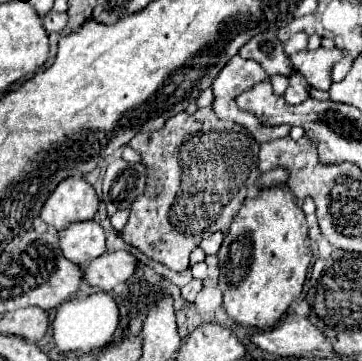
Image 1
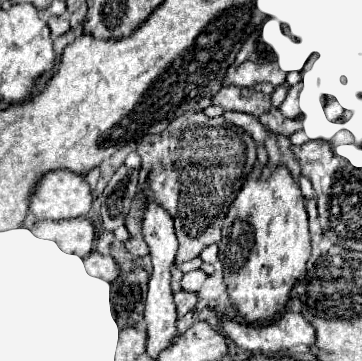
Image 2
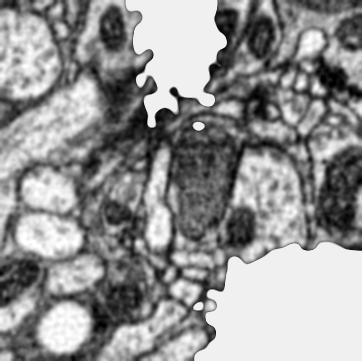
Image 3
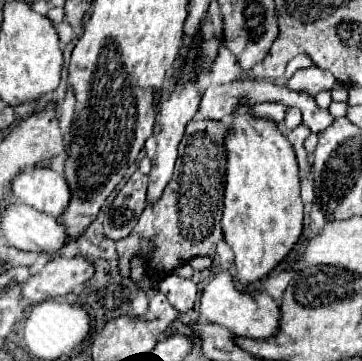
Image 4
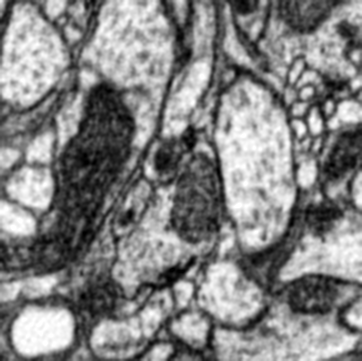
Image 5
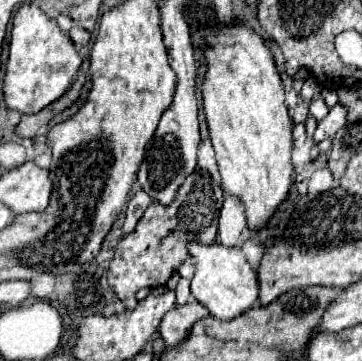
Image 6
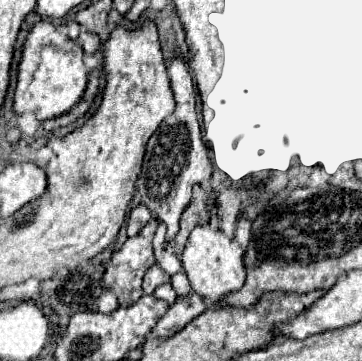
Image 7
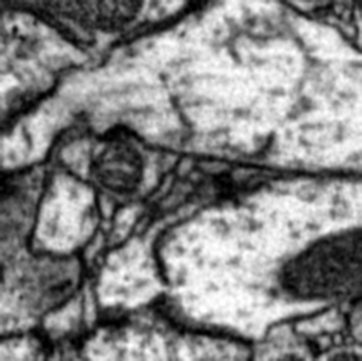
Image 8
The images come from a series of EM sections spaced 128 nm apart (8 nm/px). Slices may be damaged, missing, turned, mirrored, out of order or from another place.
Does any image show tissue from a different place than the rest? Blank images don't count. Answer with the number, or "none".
8

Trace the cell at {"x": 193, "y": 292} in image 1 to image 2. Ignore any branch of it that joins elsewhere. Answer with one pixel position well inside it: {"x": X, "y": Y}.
{"x": 186, "y": 302}

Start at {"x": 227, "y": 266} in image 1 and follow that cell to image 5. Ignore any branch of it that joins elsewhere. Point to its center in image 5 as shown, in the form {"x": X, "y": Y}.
{"x": 255, "y": 146}

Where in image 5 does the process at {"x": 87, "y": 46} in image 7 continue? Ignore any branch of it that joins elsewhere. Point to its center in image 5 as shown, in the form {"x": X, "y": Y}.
{"x": 72, "y": 35}

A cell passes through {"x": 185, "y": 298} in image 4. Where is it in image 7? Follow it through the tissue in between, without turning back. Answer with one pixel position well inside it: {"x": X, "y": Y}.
{"x": 180, "y": 283}

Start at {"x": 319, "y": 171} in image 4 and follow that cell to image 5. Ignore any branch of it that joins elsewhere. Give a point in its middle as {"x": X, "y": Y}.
{"x": 344, "y": 151}

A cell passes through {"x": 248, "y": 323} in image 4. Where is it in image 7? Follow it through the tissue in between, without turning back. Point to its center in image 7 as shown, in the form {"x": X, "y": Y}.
{"x": 214, "y": 265}

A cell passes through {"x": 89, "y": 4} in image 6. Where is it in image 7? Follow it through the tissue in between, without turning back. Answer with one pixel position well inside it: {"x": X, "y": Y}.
{"x": 93, "y": 19}

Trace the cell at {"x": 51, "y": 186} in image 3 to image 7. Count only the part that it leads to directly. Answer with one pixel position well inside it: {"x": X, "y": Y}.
{"x": 20, "y": 184}

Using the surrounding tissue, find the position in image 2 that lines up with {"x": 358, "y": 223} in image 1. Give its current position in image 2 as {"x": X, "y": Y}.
{"x": 358, "y": 223}

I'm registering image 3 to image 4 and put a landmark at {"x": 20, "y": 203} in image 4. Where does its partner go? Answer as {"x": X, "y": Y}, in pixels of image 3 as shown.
{"x": 20, "y": 203}

